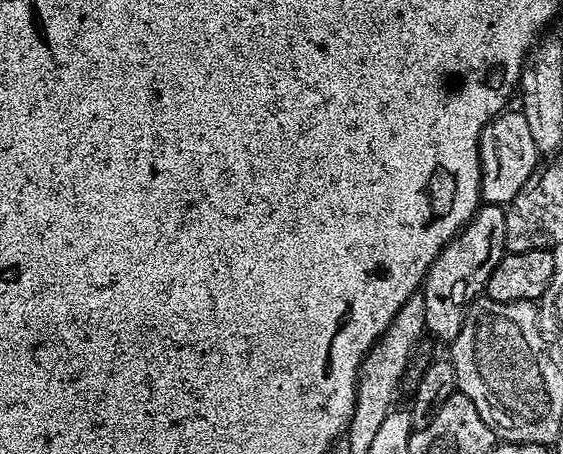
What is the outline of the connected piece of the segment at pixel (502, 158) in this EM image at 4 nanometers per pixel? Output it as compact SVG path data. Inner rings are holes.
M504 110L487 123L479 138L479 190L483 203L511 203L541 163L541 152L533 141L533 133L529 133L529 121L525 121L522 110L511 110Z

